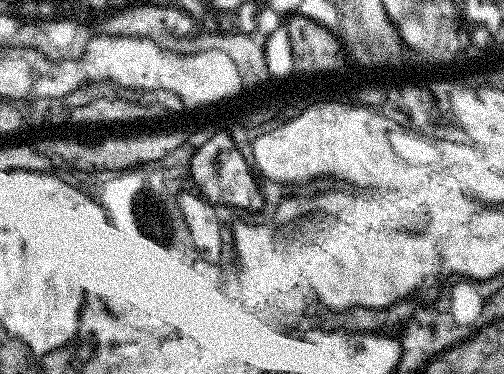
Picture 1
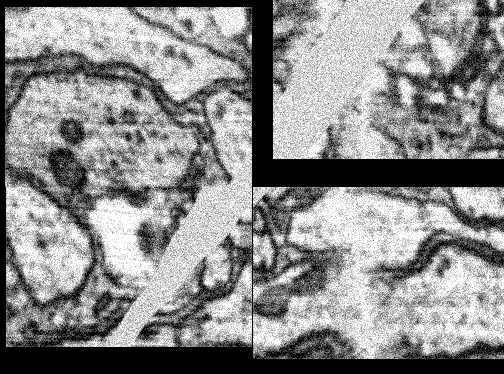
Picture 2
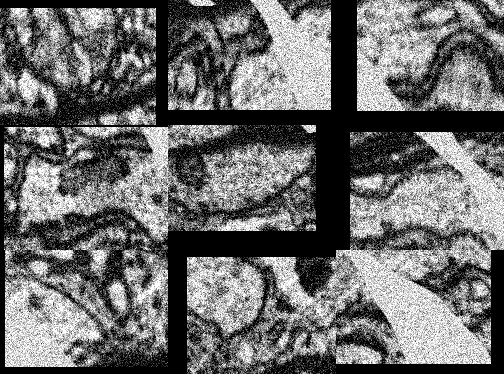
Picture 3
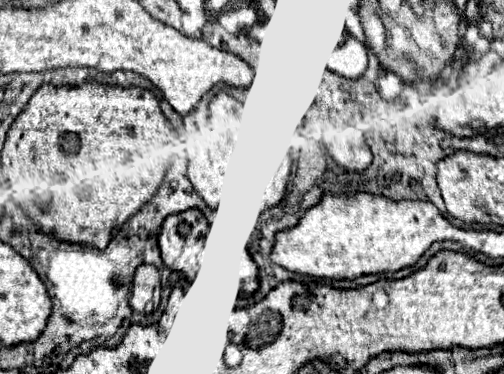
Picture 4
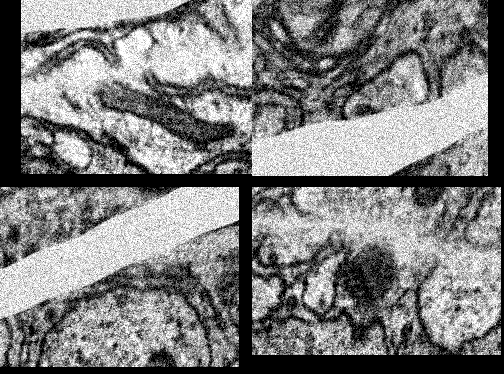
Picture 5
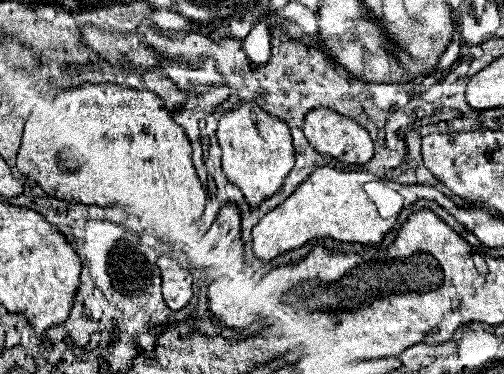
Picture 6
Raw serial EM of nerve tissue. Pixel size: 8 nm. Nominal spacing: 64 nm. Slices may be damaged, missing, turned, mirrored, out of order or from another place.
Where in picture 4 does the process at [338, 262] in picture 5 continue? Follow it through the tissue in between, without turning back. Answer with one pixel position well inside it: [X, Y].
[145, 291]

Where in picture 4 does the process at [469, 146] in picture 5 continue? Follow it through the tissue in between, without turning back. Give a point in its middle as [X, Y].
[218, 157]

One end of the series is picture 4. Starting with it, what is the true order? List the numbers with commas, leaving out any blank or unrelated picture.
4, 2, 3, 1, 6, 5

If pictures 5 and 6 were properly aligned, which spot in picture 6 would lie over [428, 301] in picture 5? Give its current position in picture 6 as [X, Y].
[68, 271]

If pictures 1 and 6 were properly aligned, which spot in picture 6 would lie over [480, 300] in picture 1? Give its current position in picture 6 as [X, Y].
[493, 345]

